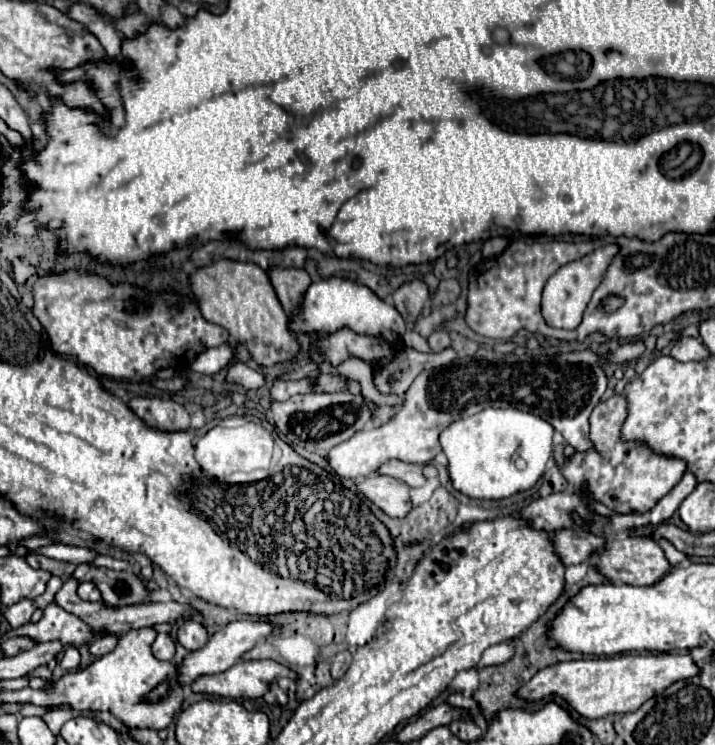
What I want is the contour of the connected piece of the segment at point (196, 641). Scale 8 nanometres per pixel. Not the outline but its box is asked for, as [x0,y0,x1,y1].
[178,620,208,650]

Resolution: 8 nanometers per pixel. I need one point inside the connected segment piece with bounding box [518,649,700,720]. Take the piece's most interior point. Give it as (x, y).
(596, 687)

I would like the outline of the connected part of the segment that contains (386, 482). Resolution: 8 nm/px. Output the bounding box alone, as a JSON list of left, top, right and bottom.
[356,474,412,518]

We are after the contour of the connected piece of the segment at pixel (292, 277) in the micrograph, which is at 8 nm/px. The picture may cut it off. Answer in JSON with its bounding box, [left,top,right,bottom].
[268,268,312,314]

